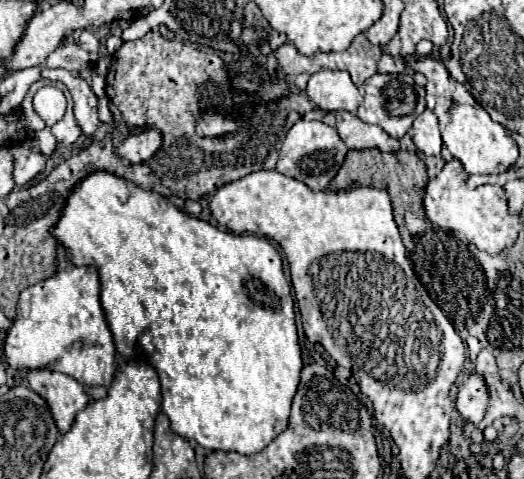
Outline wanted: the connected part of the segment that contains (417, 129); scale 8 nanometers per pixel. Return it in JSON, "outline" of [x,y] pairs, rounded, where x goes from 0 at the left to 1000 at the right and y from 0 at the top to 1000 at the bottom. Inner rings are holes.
{"outline":[[[809,230],[802,242],[794,242],[786,263],[786,292],[809,326],[840,326],[844,288],[836,271],[836,251],[824,230]]]}

